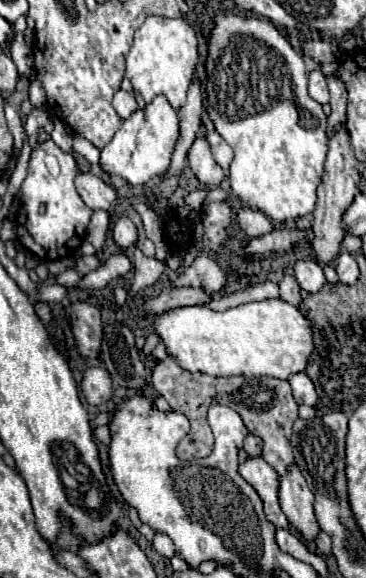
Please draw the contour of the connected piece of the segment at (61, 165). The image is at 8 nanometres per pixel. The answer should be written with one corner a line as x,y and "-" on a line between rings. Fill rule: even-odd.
50,138
42,142
30,156
28,176
20,186
20,212
18,212
18,240
36,256
50,254
52,258
60,258
60,254
72,254
84,240
86,228
92,216
92,208
88,208
76,192
74,178
78,174
76,160
62,152
-
44,204
44,216
38,214
38,206

